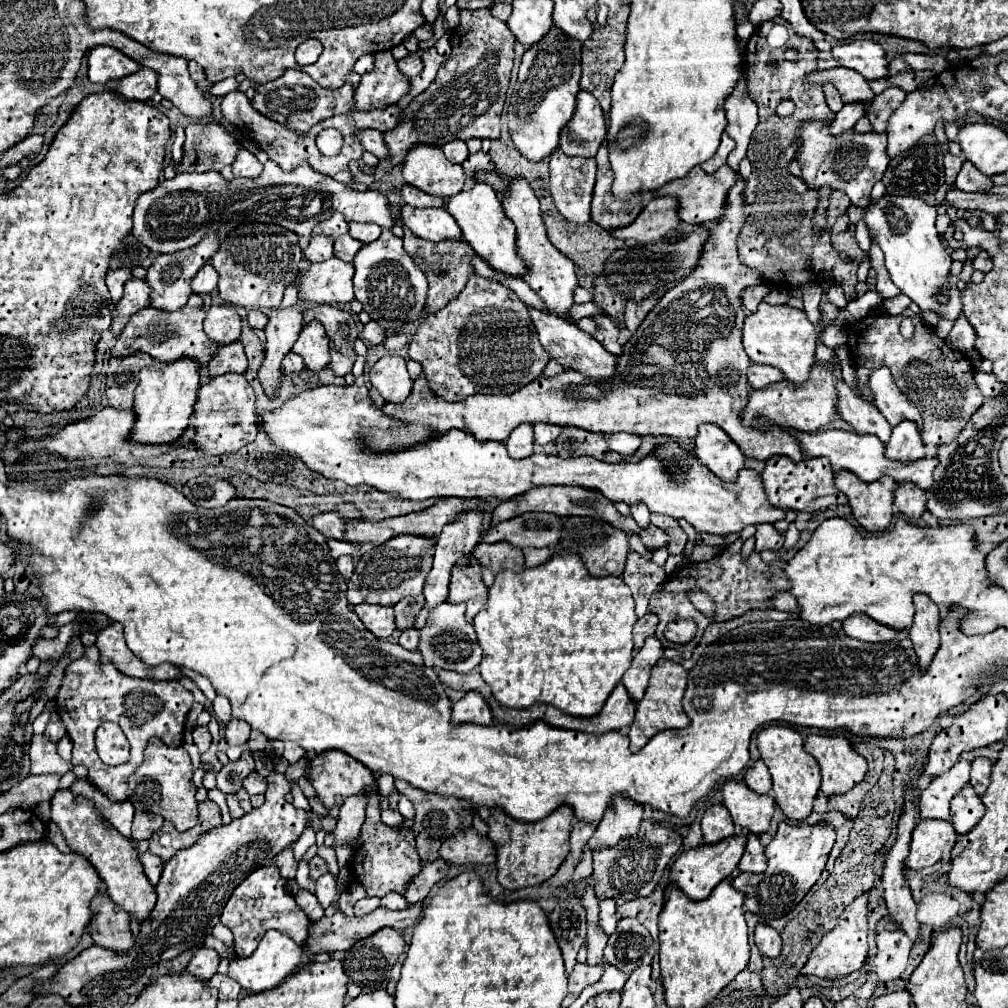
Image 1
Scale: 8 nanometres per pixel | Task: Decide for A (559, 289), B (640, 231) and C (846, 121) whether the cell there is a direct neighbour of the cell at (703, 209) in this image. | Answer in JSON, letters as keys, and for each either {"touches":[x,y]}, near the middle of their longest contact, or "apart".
{"A":"apart","B":{"touches":[676,202]},"C":"apart"}

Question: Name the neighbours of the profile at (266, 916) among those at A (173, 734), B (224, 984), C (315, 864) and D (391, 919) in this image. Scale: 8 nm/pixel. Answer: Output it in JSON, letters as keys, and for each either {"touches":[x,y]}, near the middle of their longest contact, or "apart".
{"A":"apart","B":"apart","C":"apart","D":{"touches":[307,933]}}

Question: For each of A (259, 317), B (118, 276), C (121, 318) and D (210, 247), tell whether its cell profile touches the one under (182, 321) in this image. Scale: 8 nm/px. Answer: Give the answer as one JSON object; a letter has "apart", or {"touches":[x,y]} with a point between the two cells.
{"A":"apart","B":"apart","C":{"touches":[130,317]},"D":{"touches":[173,310]}}

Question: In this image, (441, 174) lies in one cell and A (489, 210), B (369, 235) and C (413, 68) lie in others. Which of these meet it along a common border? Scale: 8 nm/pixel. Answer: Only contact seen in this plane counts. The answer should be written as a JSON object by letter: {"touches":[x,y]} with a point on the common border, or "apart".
{"A":{"touches":[456,194]},"B":"apart","C":"apart"}

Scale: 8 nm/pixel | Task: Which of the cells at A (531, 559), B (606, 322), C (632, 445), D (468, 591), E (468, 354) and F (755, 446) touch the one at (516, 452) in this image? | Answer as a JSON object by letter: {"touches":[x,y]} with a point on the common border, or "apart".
{"A":"apart","B":"apart","C":"apart","D":"apart","E":"apart","F":{"touches":[515,428]}}

